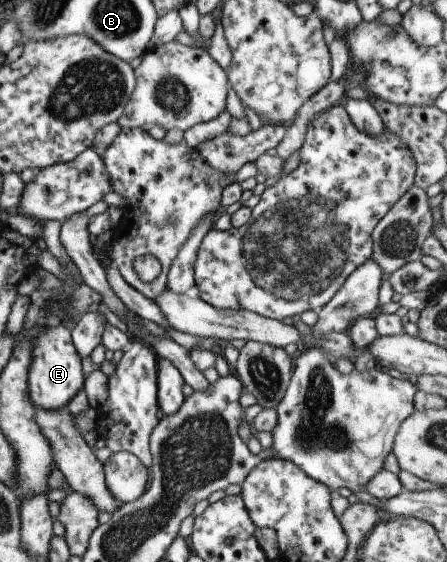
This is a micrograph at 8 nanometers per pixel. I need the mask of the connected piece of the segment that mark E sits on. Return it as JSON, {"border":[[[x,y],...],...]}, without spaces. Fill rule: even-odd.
{"border":[[[63,324],[44,326],[44,331],[32,341],[32,361],[28,367],[28,391],[34,407],[44,411],[60,411],[65,409],[79,391],[83,390],[84,373],[82,372],[81,357],[73,344],[71,331]]]}

